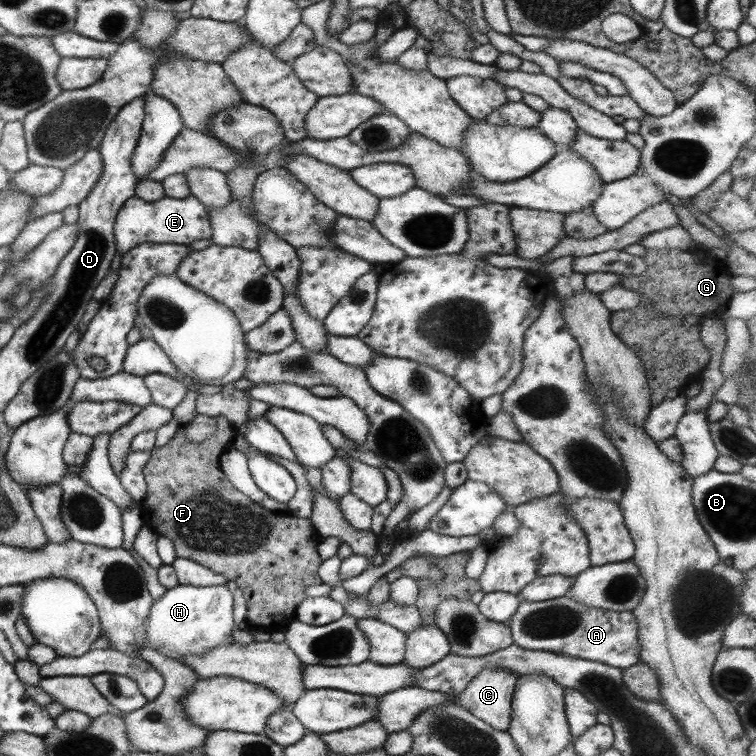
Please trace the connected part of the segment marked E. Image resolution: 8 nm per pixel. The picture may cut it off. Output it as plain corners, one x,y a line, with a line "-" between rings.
191,195
180,200
164,197
149,203
132,197
117,211
112,232
117,255
121,258
131,247
141,242
187,246
195,240
208,240
211,228
206,208

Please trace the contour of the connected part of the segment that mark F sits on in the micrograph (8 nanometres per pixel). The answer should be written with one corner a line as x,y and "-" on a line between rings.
219,416
217,418
217,428
215,432
206,440
201,442
189,442
184,440
179,428
175,437
169,440
163,447
154,446
153,449
150,450
149,460
147,460
145,466
142,468
146,484
146,493
140,502
140,506
142,507
141,520
143,526
149,527
153,532
156,532
160,536
165,536
165,538
169,538
169,540
173,542
175,556
177,558
188,558
214,573
227,577
229,581
234,581
237,588
241,590
246,602
244,619
253,626
253,628
267,630
269,632
279,632
283,631
284,628
289,625
289,622
295,619
295,607
306,597
305,587
320,583
319,575
317,575
317,567
321,560
315,550
315,546
317,546
317,542
319,542
321,536
316,533
316,530
313,528
308,518
297,518
287,512
265,510
265,508
255,504
255,502
249,500
247,496
241,494
241,492
235,490
235,488
231,486
231,483
219,468
219,457
221,457
225,451
230,450
235,431
235,428
233,428
229,420
223,418
223,416

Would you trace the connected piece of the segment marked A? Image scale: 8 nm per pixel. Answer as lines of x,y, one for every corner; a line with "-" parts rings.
567,595
541,602
519,599
507,625
512,644
521,649
566,655
621,670
638,663
637,620
633,618
632,611
587,608

